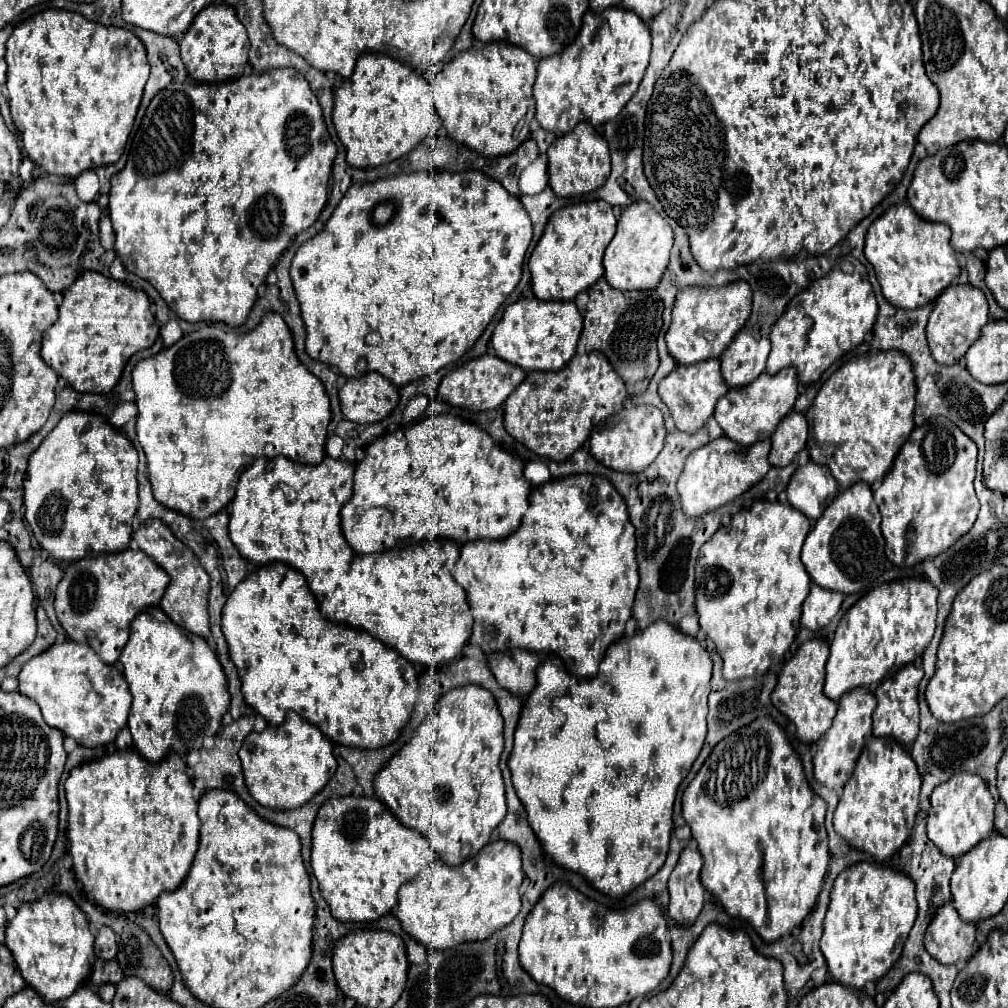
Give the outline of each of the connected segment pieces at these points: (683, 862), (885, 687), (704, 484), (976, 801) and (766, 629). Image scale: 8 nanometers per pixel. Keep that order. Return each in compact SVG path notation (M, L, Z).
M683 849L677 867L669 877L669 911L667 915L679 925L691 925L705 901L705 887L701 885L703 857L697 849Z
M913 663L905 665L893 677L881 681L875 689L877 709L873 713L873 735L875 737L893 737L901 745L911 745L919 733L919 703L917 703L917 689L923 679L923 671L917 669Z
M725 435L699 447L697 451L693 451L685 463L681 479L677 481L685 515L697 517L707 511L713 511L713 509L733 501L741 493L745 493L751 485L761 481L771 467L769 451L771 451L769 439L757 441L751 447L743 447Z
M955 773L949 781L937 785L937 789L931 793L931 809L927 811L927 835L943 855L957 859L993 831L993 807L995 801L987 789L987 783L979 775Z
M757 499L749 509L741 509L733 515L729 527L721 527L699 551L697 557L697 613L701 629L713 639L717 653L725 667L723 677L729 681L763 675L771 665L783 659L783 653L795 639L801 605L809 595L811 577L803 567L799 553L803 541L811 529L811 523L801 511L779 501Z

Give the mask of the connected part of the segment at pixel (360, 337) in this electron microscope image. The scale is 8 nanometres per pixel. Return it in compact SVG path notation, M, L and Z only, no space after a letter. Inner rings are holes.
M477 169L463 171L463 173L429 173L429 171L415 171L407 175L397 175L397 177L385 177L373 183L363 183L363 185L353 185L329 221L325 223L323 231L317 233L313 239L305 241L299 251L293 257L293 287L297 293L297 299L301 303L301 315L307 331L307 353L313 355L315 359L321 359L323 363L329 363L331 367L337 367L345 377L357 377L365 375L365 371L377 371L385 375L395 387L401 387L405 383L411 383L415 379L421 379L423 375L431 375L439 371L441 367L455 363L463 353L473 347L473 343L481 337L485 327L489 325L491 317L499 309L499 305L507 299L507 295L517 287L521 279L521 265L525 251L533 239L533 225L531 219L523 207L523 203L511 195L499 181L483 175ZM379 203L399 203L393 219L385 225L375 225L373 223L373 209Z

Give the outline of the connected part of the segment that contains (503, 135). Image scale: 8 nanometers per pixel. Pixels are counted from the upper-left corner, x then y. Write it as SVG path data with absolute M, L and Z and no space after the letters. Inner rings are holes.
M487 43L481 49L467 49L453 57L435 75L433 97L449 137L469 149L497 157L515 151L529 137L529 123L535 115L531 87L535 83L535 59L513 43Z

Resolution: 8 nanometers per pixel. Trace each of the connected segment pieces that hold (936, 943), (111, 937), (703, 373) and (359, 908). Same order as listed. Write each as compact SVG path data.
M945 903L931 919L923 943L939 963L961 967L973 955L975 923L963 921L957 909Z
M101 927L95 937L95 951L101 959L113 959L117 955L117 941L115 933L109 927Z
M705 359L693 365L677 365L665 379L659 381L659 397L669 407L677 429L693 433L701 429L715 411L715 403L729 391L721 379L719 359Z
M333 797L321 805L313 825L311 869L319 881L319 891L331 913L339 921L375 921L391 911L397 903L397 891L403 883L413 879L425 863L431 863L435 853L431 843L419 831L399 823L395 815L373 797Z

